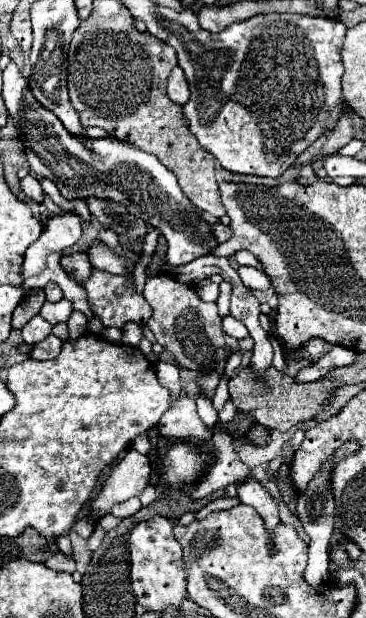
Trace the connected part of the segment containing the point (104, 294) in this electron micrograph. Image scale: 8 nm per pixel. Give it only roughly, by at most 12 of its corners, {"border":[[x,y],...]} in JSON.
{"border":[[94,270],[84,284],[104,326],[144,326],[150,304],[130,276]]}

